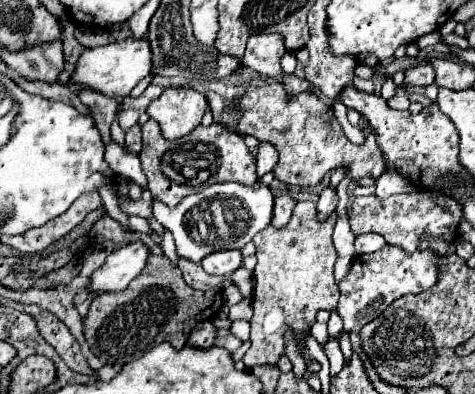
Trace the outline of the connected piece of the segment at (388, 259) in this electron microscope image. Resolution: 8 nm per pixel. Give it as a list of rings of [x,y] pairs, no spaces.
[[[385,245],[375,253],[357,255],[347,277],[339,283],[341,299],[337,311],[345,323],[345,331],[361,331],[363,325],[377,319],[395,299],[407,293],[421,293],[431,289],[435,281],[439,281],[439,261],[441,257],[431,249],[407,253],[397,245]]]

